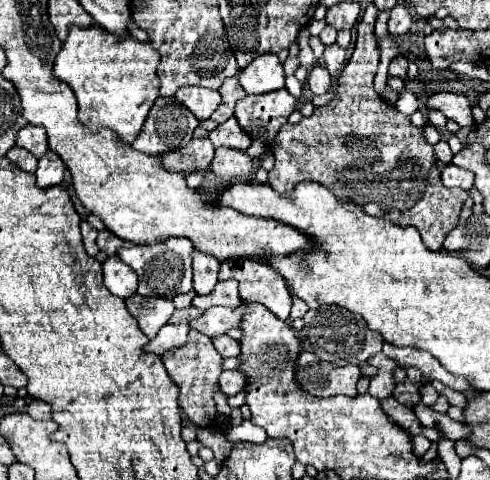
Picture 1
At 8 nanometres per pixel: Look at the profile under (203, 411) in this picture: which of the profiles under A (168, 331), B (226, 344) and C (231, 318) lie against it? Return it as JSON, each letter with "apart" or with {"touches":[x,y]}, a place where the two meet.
{"A":{"touches":[177,347]},"B":{"touches":[216,349]},"C":{"touches":[202,332]}}

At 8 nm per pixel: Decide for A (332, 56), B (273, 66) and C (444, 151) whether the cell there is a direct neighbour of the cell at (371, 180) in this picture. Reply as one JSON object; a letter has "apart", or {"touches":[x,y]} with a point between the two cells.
{"A":{"touches":[341,70]},"B":"apart","C":{"touches":[434,153]}}

